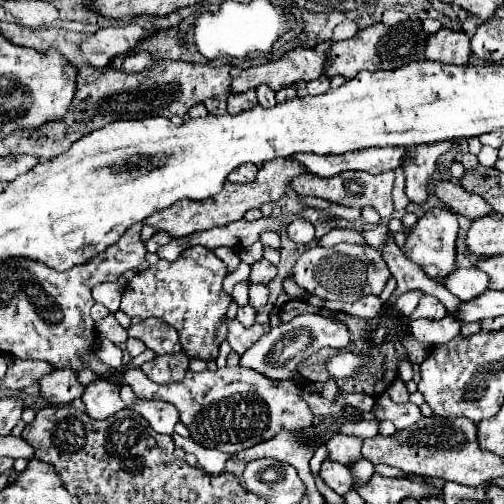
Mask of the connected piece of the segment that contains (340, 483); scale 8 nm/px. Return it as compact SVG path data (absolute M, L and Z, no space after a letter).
M326 460L320 468L320 478L330 486L336 494L346 494L352 488L352 476L348 466L342 466L340 462Z

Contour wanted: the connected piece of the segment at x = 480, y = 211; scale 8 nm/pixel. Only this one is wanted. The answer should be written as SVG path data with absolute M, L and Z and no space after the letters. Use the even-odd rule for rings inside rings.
M440 180L434 184L434 196L440 200L442 206L450 208L456 214L462 214L470 220L476 220L480 216L486 216L492 212L492 208L474 192L466 192L458 182L454 180Z

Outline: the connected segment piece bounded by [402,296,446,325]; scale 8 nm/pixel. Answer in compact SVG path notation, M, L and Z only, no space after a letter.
M422 298L417 308L408 317L402 319L402 325L408 325L412 320L419 318L430 318L430 320L442 320L446 316L446 308L438 298Z

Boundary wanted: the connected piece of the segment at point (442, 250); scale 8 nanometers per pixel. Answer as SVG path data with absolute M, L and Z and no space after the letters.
M430 208L424 212L424 216L416 222L412 232L408 234L402 252L410 262L418 264L428 278L432 278L438 284L444 284L446 278L456 270L456 238L458 238L456 216L446 208Z

